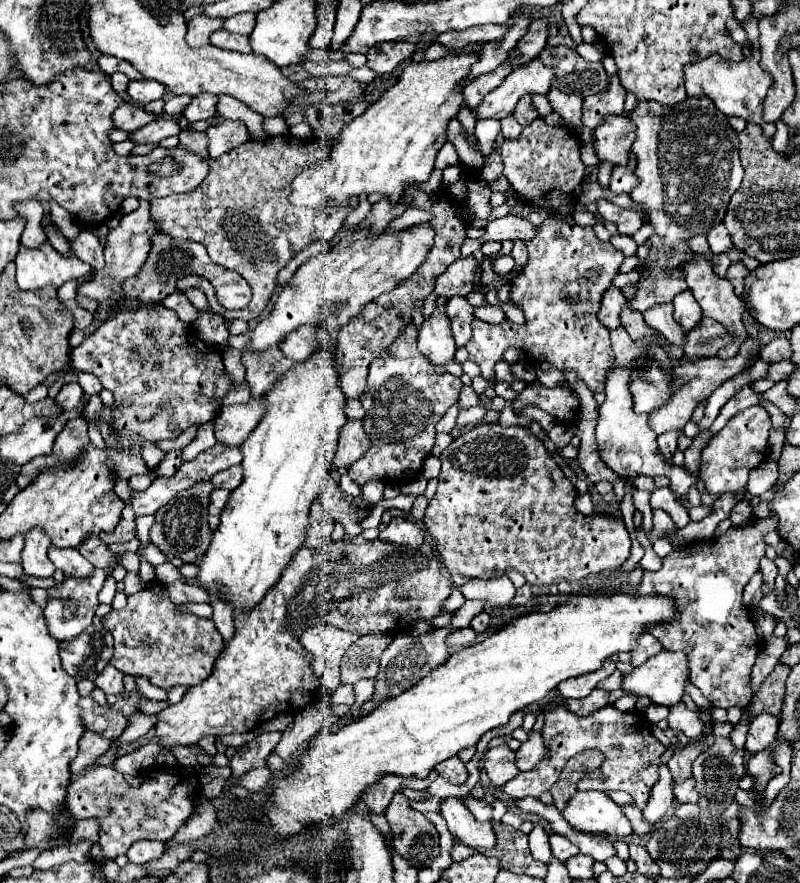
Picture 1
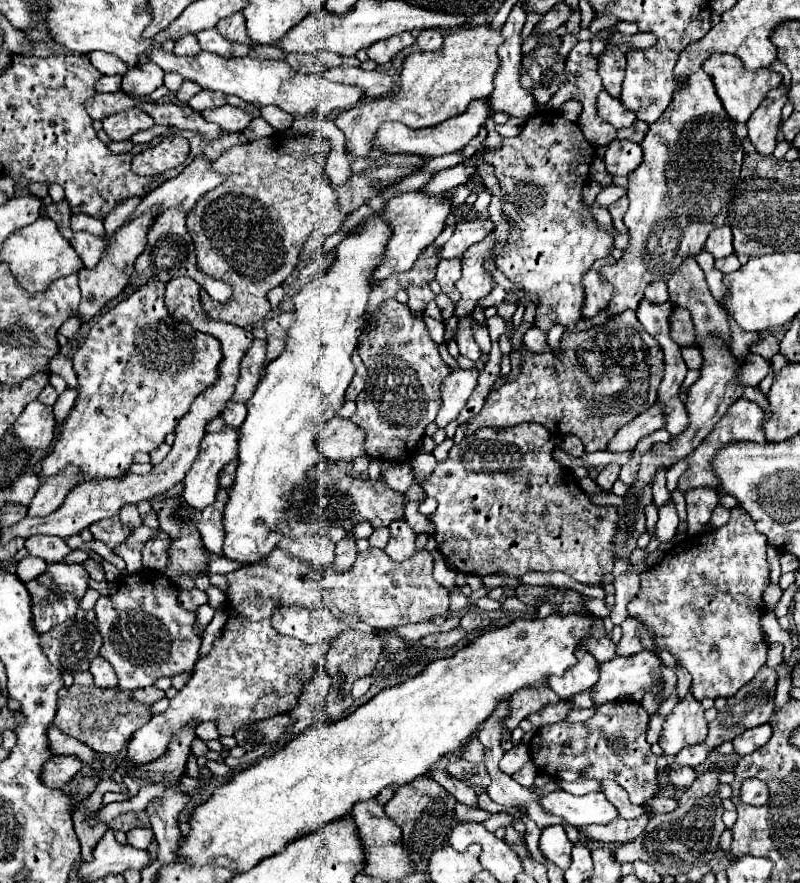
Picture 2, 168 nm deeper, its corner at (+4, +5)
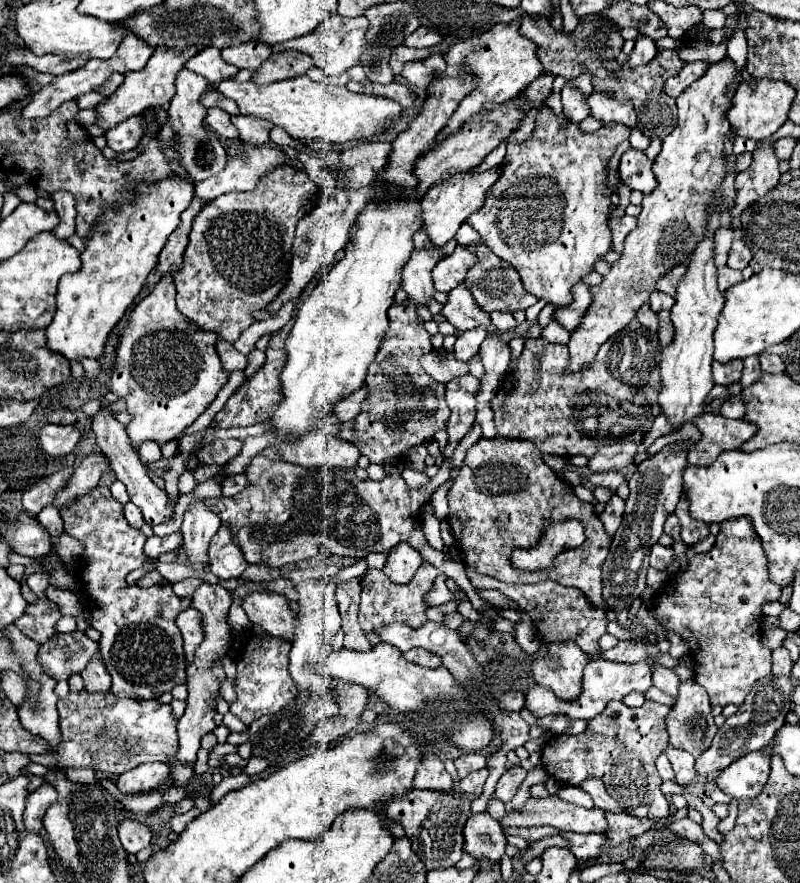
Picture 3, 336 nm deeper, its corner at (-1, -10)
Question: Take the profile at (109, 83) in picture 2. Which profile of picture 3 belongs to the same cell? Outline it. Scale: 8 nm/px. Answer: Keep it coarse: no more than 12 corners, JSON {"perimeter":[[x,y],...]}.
{"perimeter":[[98,91],[80,95],[78,107],[94,109],[98,103],[106,101],[106,97]]}

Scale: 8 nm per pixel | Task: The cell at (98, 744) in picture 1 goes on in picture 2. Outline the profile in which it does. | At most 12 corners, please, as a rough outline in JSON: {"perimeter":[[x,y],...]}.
{"perimeter":[[51,756],[41,780],[53,790],[65,788],[81,772],[75,756]]}

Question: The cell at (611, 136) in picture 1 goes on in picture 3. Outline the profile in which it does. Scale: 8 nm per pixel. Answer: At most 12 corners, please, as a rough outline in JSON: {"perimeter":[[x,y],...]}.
{"perimeter":[[604,93],[588,97],[590,115],[604,125],[636,127],[634,107]]}

